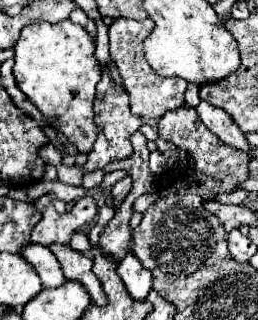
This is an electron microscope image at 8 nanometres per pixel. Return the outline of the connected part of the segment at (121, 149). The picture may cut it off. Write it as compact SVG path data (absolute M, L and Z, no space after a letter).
M103 67L101 71L101 81L97 85L97 99L95 99L95 123L98 128L98 137L89 153L89 159L83 166L68 167L66 165L58 165L57 175L59 181L62 183L82 186L82 179L85 173L97 171L97 169L103 169L107 163L111 161L121 161L121 159L127 159L131 153L133 153L133 147L131 147L131 135L145 123L141 117L133 115L129 111L129 93L123 89L123 85L117 85L113 83L113 77L109 73L107 67Z

